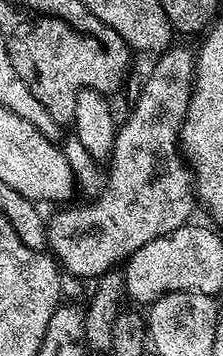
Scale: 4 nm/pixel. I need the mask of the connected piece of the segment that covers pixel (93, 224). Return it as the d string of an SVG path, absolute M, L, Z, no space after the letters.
M173 46L159 53L157 60L160 61L153 66L152 73L145 78L136 96L132 113L125 118L124 125L120 124L116 129L114 146L108 159L110 168L108 172L106 170L101 195L89 201L88 206L76 206L58 213L47 223L49 251L67 273L83 280L94 280L102 273L111 271L131 256L134 250L138 250L139 246L172 233L189 223L193 217L191 214L196 207L194 177L180 151L179 140L180 128L192 97L196 57L193 49Z

